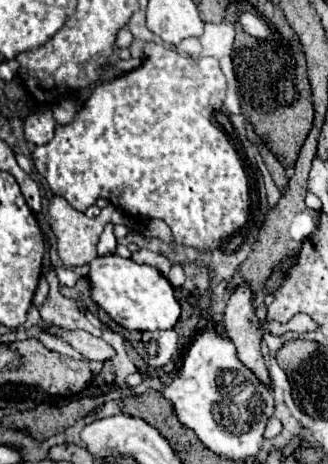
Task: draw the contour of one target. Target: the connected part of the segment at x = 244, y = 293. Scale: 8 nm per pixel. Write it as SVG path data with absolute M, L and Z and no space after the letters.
M246 284L238 286L230 298L228 298L228 304L226 304L226 310L224 310L224 328L226 328L226 334L228 338L236 344L236 350L238 350L238 356L240 356L240 362L252 370L256 374L256 378L262 382L262 384L268 384L268 388L272 386L272 380L268 376L268 368L264 364L264 358L262 358L262 352L260 352L260 340L262 340L262 334L268 330L272 334L284 334L286 332L286 326L284 324L276 324L276 322L266 322L262 324L256 314L254 314L254 308L252 308L252 292Z

